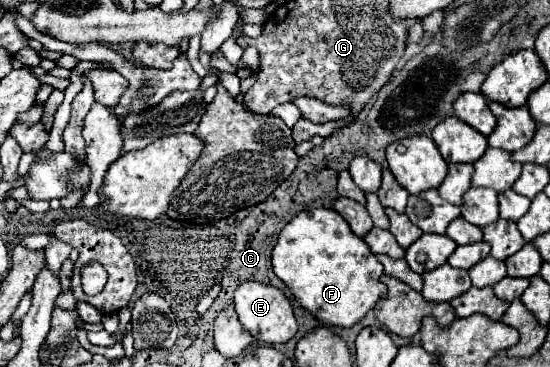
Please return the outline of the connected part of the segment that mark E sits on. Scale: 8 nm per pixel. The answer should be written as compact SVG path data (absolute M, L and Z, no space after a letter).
M243 282L235 290L235 312L239 316L241 326L259 342L265 342L269 346L283 344L291 340L297 334L297 322L293 316L293 308L289 298L277 290L275 286L267 286L261 282Z

